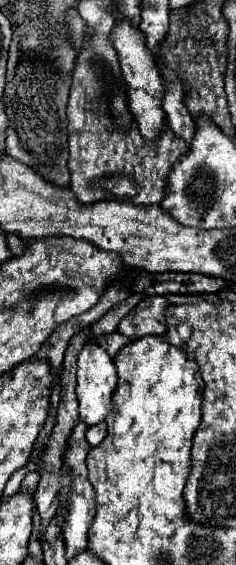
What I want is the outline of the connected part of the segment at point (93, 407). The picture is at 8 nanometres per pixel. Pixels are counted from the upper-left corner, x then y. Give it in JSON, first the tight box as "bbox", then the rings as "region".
{"bbox":[77,344,117,424],"region":[[[85,344],[77,364],[79,416],[85,424],[97,424],[111,410],[111,394],[117,386],[115,364],[97,344]]]}

